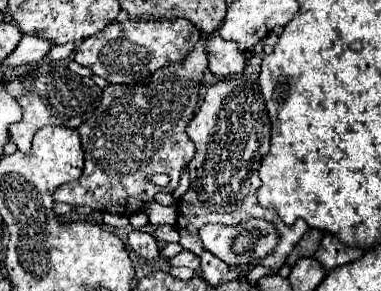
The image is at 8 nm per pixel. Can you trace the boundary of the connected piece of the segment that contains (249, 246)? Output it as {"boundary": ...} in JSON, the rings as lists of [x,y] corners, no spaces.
{"boundary":[[[250,229],[250,231],[242,231],[234,243],[232,243],[232,251],[238,253],[238,255],[244,255],[248,251],[254,251],[258,239],[262,237],[262,231],[260,229]]]}

